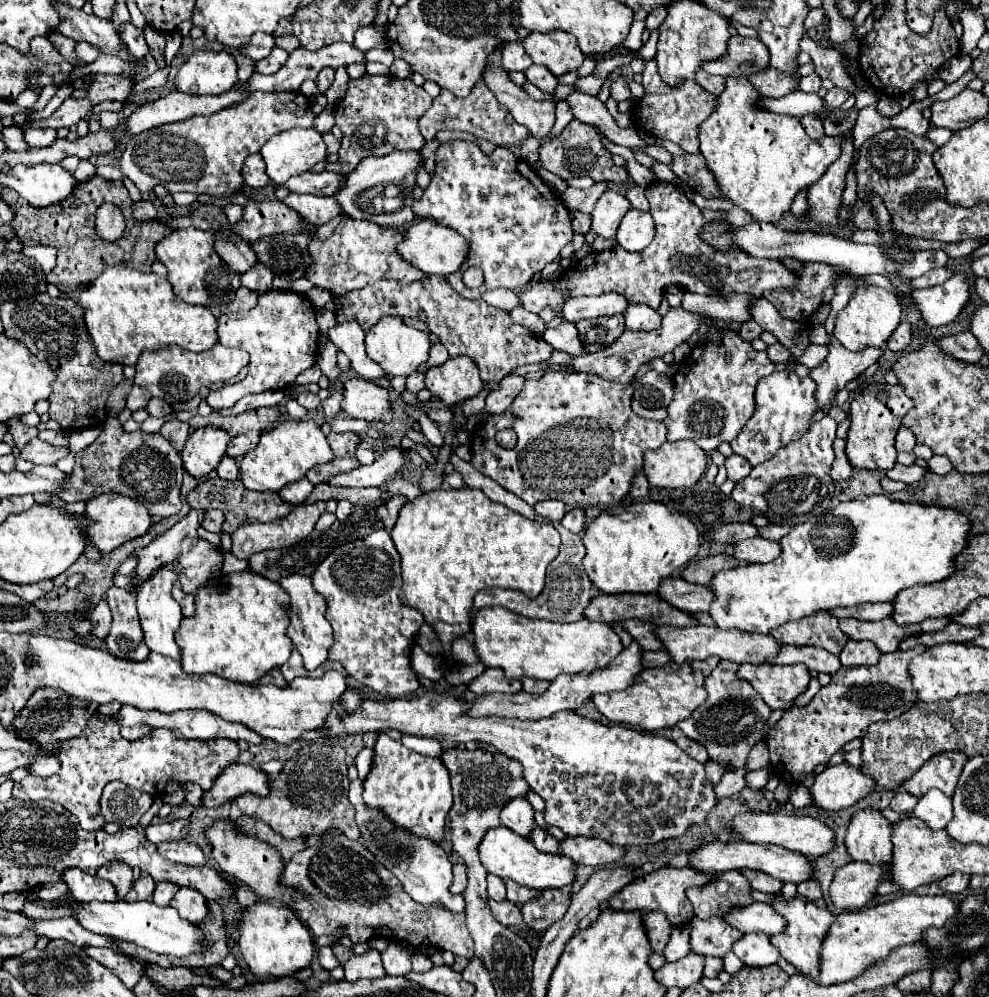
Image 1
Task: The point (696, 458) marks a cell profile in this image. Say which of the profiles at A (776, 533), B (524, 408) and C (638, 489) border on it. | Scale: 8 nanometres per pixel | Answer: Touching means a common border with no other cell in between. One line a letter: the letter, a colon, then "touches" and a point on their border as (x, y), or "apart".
A: apart
B: touches (650, 449)
C: touches (647, 479)

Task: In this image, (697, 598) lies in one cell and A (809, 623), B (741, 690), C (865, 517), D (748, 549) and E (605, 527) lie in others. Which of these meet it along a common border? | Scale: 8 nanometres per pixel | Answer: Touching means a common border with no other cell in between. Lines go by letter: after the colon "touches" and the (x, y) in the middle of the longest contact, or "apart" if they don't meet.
A: apart
B: apart
C: touches (711, 599)
D: apart
E: touches (662, 579)

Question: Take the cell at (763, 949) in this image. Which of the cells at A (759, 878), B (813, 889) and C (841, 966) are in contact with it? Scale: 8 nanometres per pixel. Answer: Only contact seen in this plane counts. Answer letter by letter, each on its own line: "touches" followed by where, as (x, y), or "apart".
A: apart
B: apart
C: apart

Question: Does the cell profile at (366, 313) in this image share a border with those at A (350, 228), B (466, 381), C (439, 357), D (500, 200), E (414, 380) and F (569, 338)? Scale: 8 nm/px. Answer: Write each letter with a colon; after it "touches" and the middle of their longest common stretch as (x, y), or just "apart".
A: touches (382, 280)
B: touches (473, 362)
C: touches (445, 348)
D: touches (459, 292)
E: apart
F: touches (546, 341)

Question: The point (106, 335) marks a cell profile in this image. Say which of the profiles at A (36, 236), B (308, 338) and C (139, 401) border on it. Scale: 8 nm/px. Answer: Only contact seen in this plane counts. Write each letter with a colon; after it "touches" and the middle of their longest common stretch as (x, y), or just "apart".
A: touches (114, 266)
B: touches (216, 330)
C: apart

